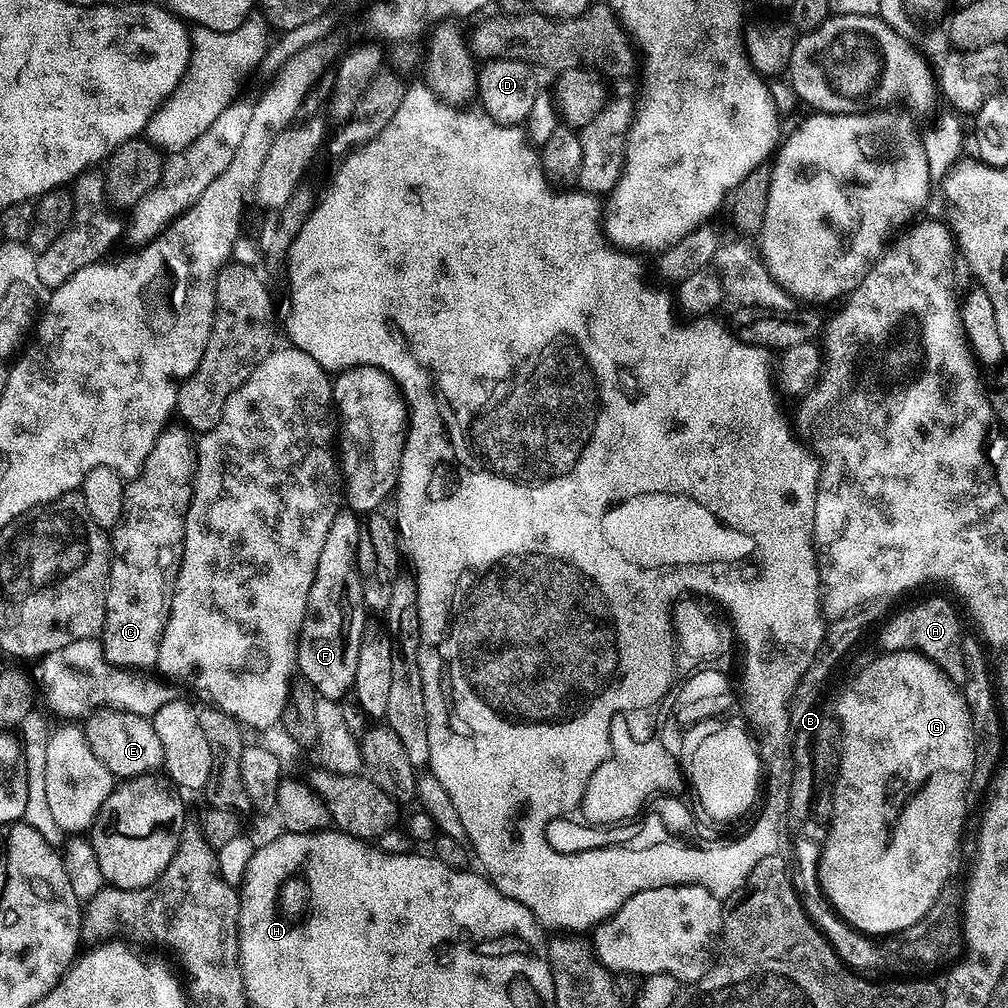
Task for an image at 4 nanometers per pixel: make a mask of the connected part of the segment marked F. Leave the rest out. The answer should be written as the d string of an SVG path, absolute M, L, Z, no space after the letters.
M341 510L322 547L317 573L310 587L308 613L301 626L297 654L299 675L310 681L317 697L326 700L340 702L344 695L352 692L354 674L358 670L358 652L366 638L366 609L356 557L361 543L361 517L351 510Z

